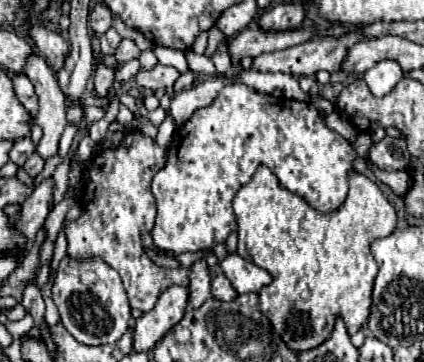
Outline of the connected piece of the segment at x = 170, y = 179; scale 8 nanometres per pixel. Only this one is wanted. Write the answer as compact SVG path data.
M230 84L220 92L214 104L196 110L194 116L176 130L174 140L168 146L168 162L152 178L158 206L156 224L150 232L152 246L158 254L176 258L184 252L202 252L226 242L230 232L236 230L236 220L232 220L232 198L244 184L248 184L258 164L266 164L284 188L306 198L310 206L320 212L330 212L338 208L348 194L348 172L352 170L352 162L352 146L324 124L320 112L310 102L286 100L284 96L276 98L270 94L250 92L246 84Z

